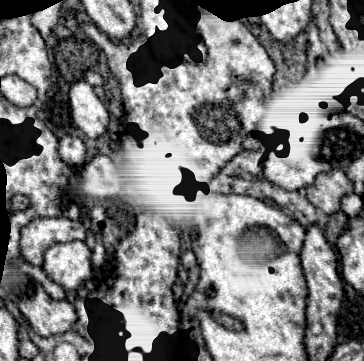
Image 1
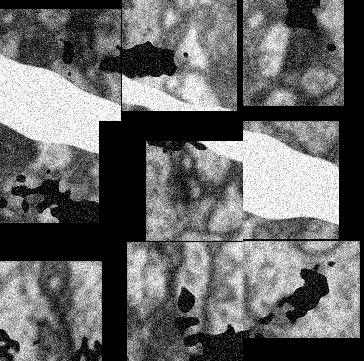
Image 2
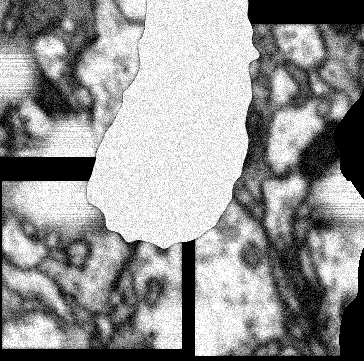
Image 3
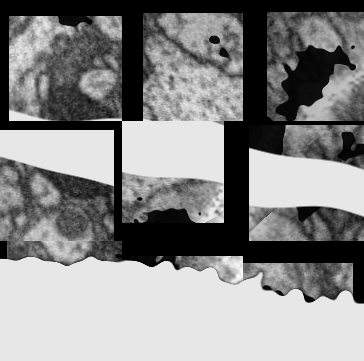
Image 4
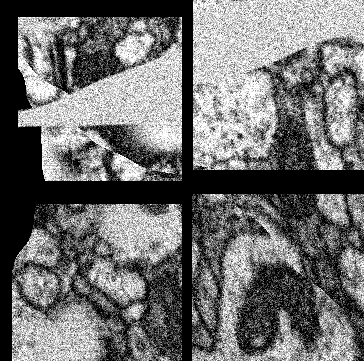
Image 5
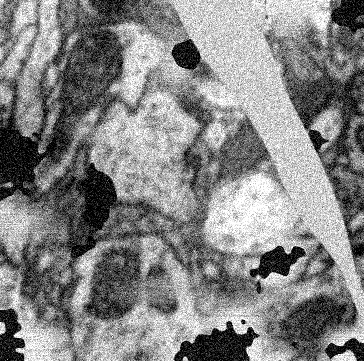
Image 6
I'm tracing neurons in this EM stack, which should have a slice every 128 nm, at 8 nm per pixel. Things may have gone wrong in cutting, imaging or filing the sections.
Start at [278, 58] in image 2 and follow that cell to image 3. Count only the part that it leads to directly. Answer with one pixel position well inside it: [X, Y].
[52, 52]

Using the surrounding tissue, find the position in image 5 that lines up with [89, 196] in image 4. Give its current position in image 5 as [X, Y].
[150, 162]

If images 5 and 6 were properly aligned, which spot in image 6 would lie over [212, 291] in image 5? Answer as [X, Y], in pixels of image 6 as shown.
[192, 272]

